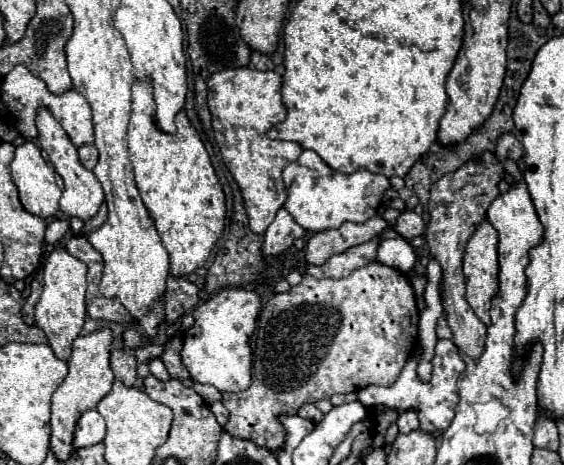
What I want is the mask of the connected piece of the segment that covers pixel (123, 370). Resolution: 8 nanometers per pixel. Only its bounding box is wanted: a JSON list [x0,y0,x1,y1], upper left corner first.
[111,349,137,387]

